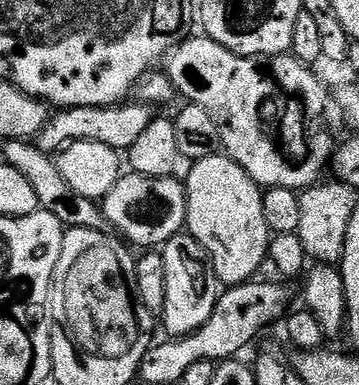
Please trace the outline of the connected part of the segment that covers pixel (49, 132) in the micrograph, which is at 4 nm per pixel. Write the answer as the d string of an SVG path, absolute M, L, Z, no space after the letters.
M124 102L118 106L98 108L97 106L81 106L59 110L48 121L37 137L42 152L58 154L73 142L101 142L101 146L109 146L116 150L126 150L137 142L139 135L148 129L153 119L152 109L144 103Z

